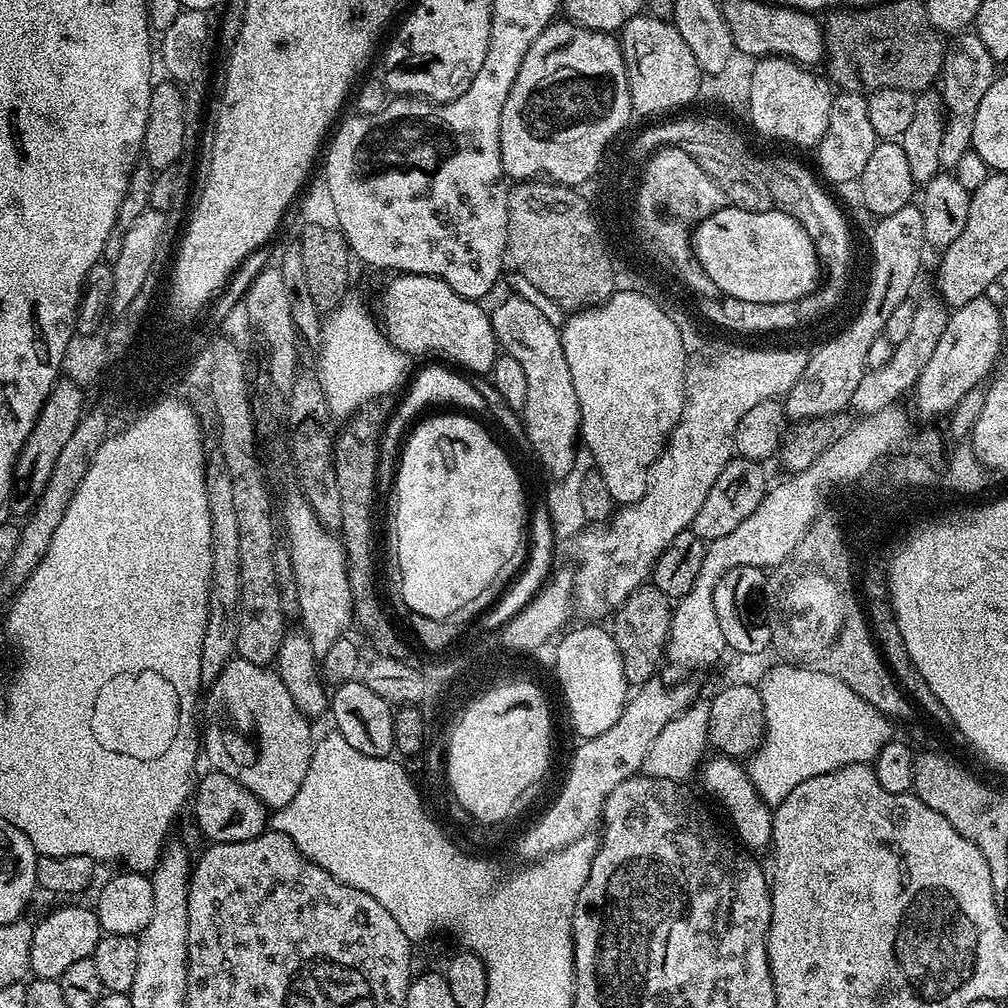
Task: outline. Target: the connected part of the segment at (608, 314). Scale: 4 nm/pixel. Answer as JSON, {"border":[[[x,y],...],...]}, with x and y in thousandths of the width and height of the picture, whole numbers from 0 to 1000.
{"border":[[[609,290],[600,302],[580,305],[572,308],[561,316],[556,325],[558,335],[558,347],[562,347],[562,360],[565,362],[565,375],[569,375],[569,391],[573,391],[573,403],[575,404],[575,437],[583,443],[586,459],[590,467],[597,472],[597,478],[601,478],[602,485],[605,486],[605,494],[610,496],[612,501],[631,500],[637,490],[641,490],[643,478],[647,470],[647,463],[656,448],[671,421],[675,418],[675,412],[679,406],[679,369],[683,365],[684,351],[677,343],[677,331],[670,316],[663,314],[654,306],[652,299],[637,291]]]}

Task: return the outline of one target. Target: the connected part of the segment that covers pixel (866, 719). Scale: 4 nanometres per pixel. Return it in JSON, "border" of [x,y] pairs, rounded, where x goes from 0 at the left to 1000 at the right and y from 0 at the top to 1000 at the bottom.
{"border":[[[770,657],[770,660],[752,675],[760,729],[753,742],[746,747],[741,759],[746,778],[763,800],[775,798],[800,772],[831,764],[840,758],[865,758],[869,749],[886,733],[886,715],[872,706],[863,696],[857,695],[838,677],[814,666],[791,662],[789,659]]]}

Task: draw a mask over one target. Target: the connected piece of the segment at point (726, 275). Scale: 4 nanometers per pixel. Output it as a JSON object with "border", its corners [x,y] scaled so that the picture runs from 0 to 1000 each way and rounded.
{"border":[[[718,206],[689,223],[687,246],[695,266],[719,295],[761,304],[786,304],[809,289],[815,278],[815,263],[800,227],[780,210],[746,211],[744,208]]]}

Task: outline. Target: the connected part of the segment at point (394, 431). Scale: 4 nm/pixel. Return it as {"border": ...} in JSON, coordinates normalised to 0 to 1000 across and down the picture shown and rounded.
{"border":[[[428,360],[421,364],[411,375],[400,397],[394,400],[392,408],[382,418],[379,436],[377,438],[375,466],[372,470],[372,486],[374,495],[388,491],[392,485],[393,465],[396,463],[397,448],[408,423],[418,414],[421,407],[429,403],[446,403],[448,407],[455,407],[466,411],[476,411],[482,403],[479,391],[468,383],[455,368],[440,361]]]}

